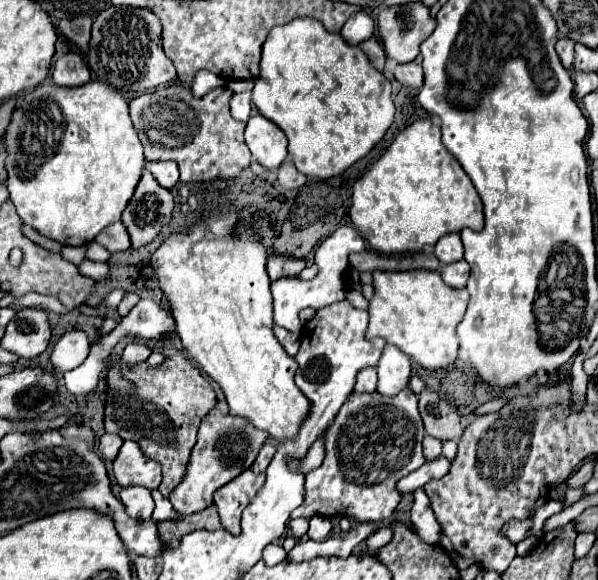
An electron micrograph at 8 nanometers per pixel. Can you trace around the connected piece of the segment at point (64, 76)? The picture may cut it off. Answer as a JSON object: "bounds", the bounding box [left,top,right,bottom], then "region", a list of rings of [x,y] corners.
{"bounds":[53,53,91,87],"region":[[[67,53],[57,59],[53,67],[53,83],[63,87],[77,87],[91,81],[91,71],[81,53]]]}

